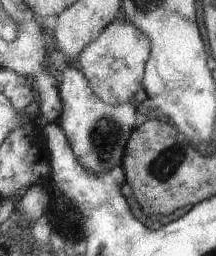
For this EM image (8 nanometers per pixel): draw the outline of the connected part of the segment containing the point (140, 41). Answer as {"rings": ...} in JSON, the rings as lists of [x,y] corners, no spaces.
{"rings":[[[114,19],[79,56],[77,67],[89,82],[92,92],[109,105],[133,101],[141,90],[145,64],[151,53],[148,37],[126,19]]]}

